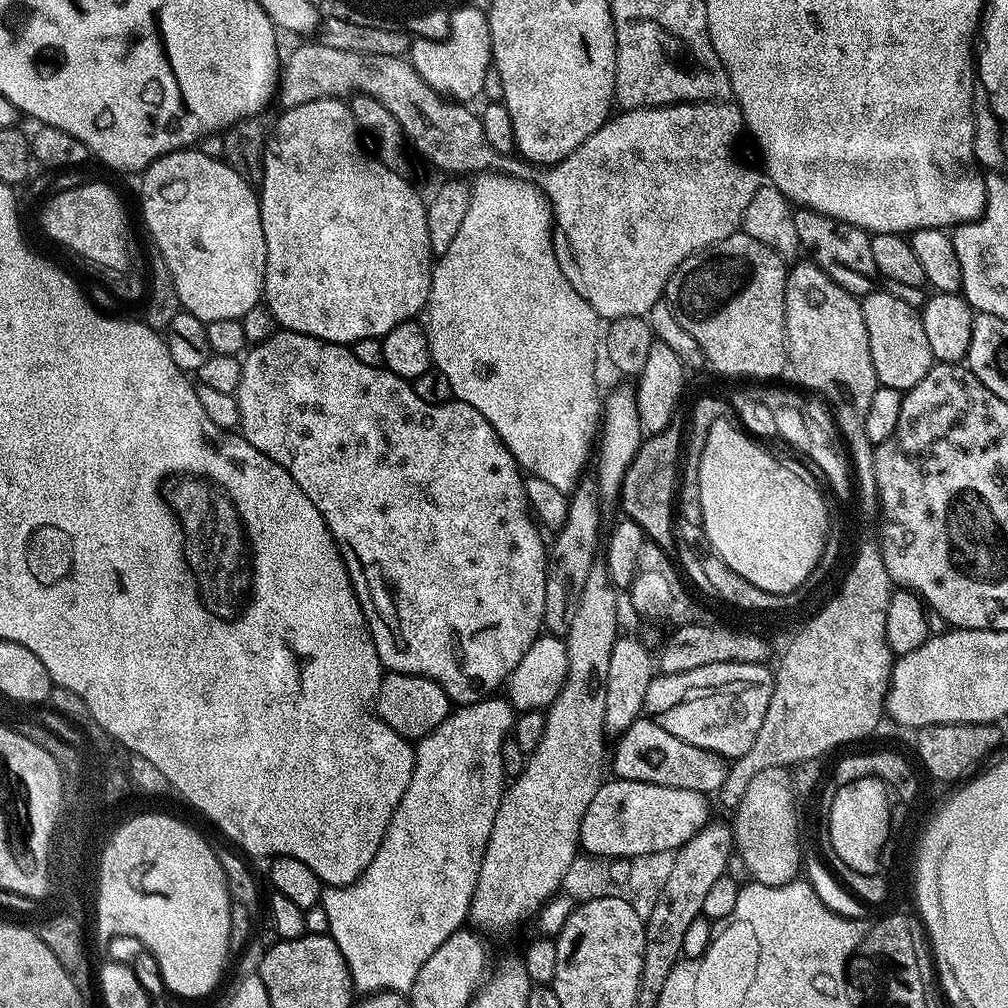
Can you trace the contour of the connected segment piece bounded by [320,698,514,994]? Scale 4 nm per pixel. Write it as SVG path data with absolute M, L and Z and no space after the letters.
M489 698L480 700L476 704L457 707L433 732L426 734L418 741L414 748L416 761L410 784L406 792L402 794L402 798L390 818L390 826L378 846L378 854L374 854L370 866L366 866L364 873L353 884L328 886L320 893L320 903L324 905L326 918L330 918L327 935L331 936L332 941L338 946L338 950L342 950L342 958L346 958L353 985L359 991L361 988L361 993L370 994L379 990L411 993L414 978L418 974L418 970L422 970L422 962L426 962L426 958L430 958L430 954L434 954L434 950L438 950L438 946L442 946L442 942L446 942L450 938L450 934L459 932L465 927L468 906L472 901L474 886L478 882L478 870L484 857L486 842L490 840L490 830L494 828L494 814L498 814L500 799L504 797L506 787L500 751L503 740L510 736L514 723L514 710L505 699L496 699Z

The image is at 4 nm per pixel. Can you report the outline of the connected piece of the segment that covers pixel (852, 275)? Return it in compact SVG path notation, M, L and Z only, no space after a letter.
M796 212L794 227L798 229L801 249L809 252L811 263L817 264L828 277L857 298L863 298L877 287L878 273L874 266L872 236L853 224L843 224L817 212Z

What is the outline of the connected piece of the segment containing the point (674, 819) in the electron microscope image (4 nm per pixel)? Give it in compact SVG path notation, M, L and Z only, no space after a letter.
M605 779L594 794L580 827L580 848L597 858L633 858L681 848L710 822L709 797L641 780Z

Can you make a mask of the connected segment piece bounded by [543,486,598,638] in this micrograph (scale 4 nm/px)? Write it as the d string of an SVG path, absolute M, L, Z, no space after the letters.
M583 486L577 487L569 499L568 519L550 544L548 573L546 574L546 602L544 603L543 631L549 636L567 637L572 621L572 611L578 606L588 567L594 563L592 539L596 536L596 504L598 500Z

